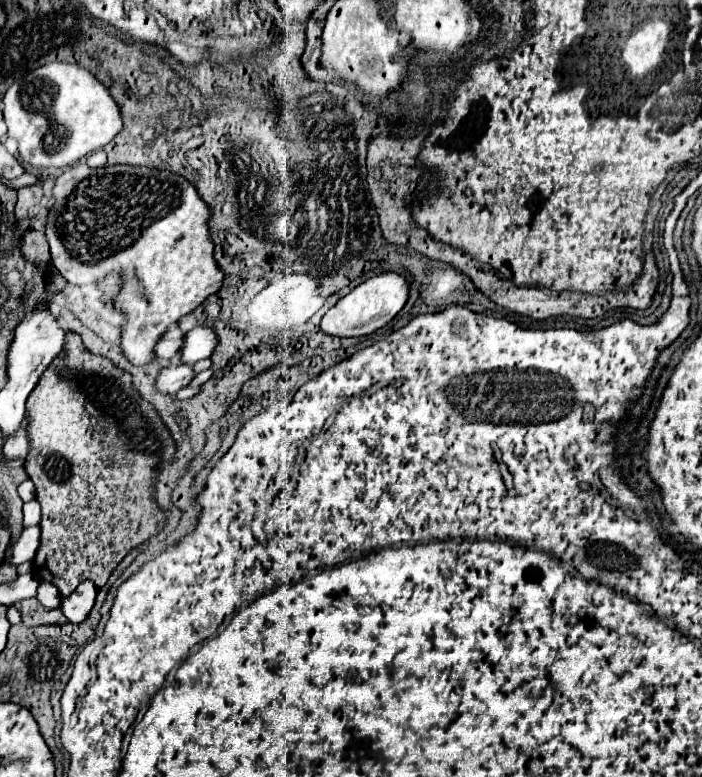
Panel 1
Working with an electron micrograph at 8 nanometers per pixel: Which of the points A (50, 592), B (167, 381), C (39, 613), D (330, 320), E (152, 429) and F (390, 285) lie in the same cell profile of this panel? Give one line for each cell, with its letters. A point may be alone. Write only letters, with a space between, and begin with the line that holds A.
A
B
C
D F
E

